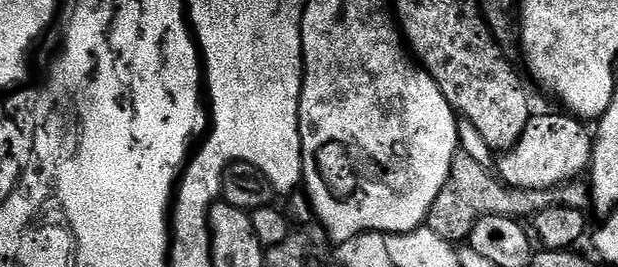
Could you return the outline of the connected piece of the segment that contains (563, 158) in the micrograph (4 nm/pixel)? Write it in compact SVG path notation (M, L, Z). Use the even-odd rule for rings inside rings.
M537 112L529 117L526 131L522 131L518 143L499 154L494 169L505 185L511 185L514 189L556 189L589 172L593 134L581 118L559 112Z

